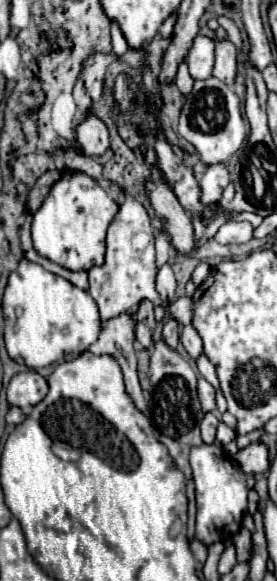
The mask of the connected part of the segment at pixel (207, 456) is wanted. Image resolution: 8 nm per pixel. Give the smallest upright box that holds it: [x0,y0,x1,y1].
[189,443,247,547]

